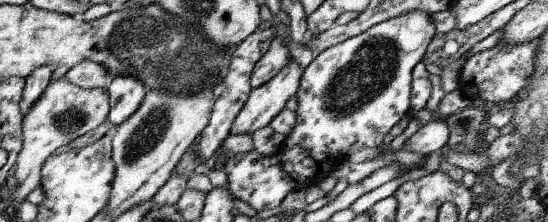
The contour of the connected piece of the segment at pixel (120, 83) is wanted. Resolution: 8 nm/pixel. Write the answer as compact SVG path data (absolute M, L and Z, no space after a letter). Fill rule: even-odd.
M114 75L104 89L109 104L107 120L114 126L124 122L138 108L146 92L142 82L130 75Z

